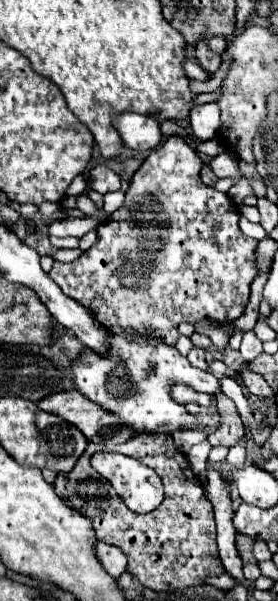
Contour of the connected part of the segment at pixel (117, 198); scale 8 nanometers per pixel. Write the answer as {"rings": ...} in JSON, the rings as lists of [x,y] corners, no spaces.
{"rings":[[[115,191],[115,193],[103,195],[103,201],[105,201],[103,211],[105,211],[105,213],[113,213],[115,209],[119,209],[119,207],[123,205],[123,199],[125,199],[125,193],[123,193],[123,191]]]}

